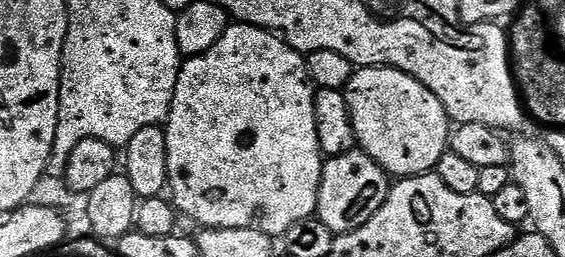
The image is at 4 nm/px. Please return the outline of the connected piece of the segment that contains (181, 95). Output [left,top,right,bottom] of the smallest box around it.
[164,22,323,238]

